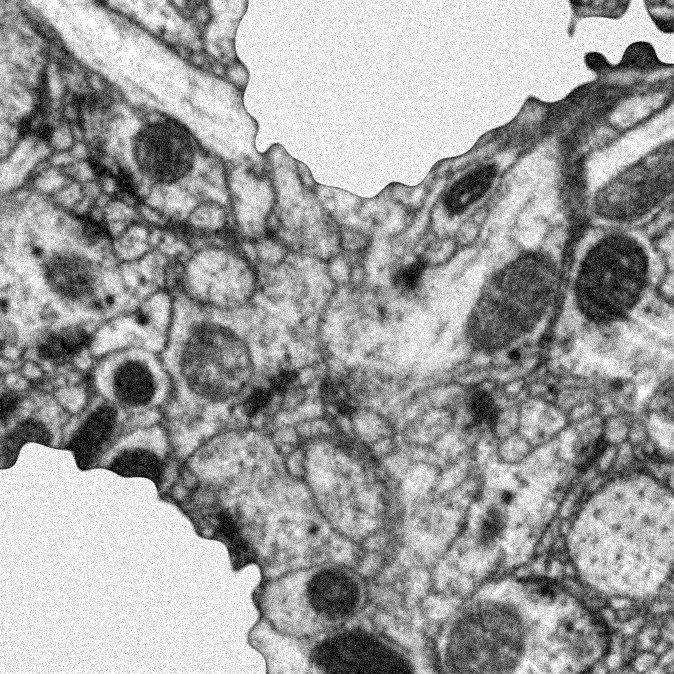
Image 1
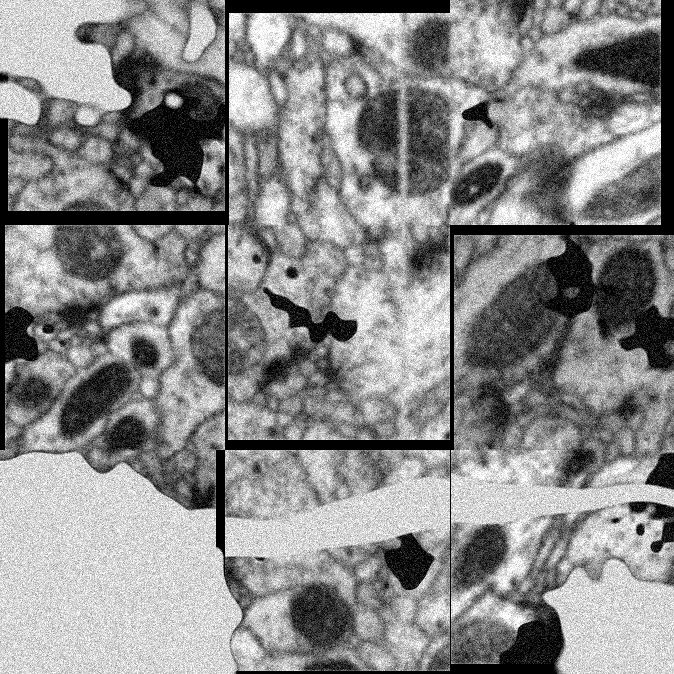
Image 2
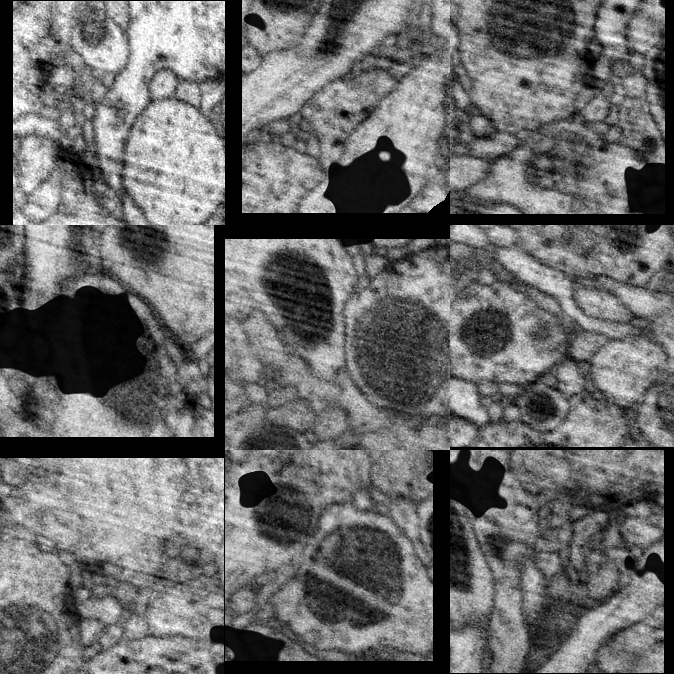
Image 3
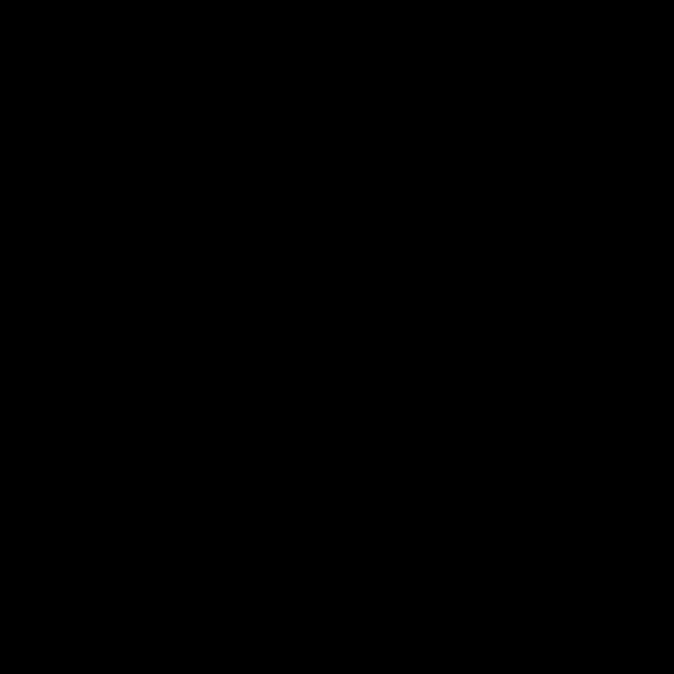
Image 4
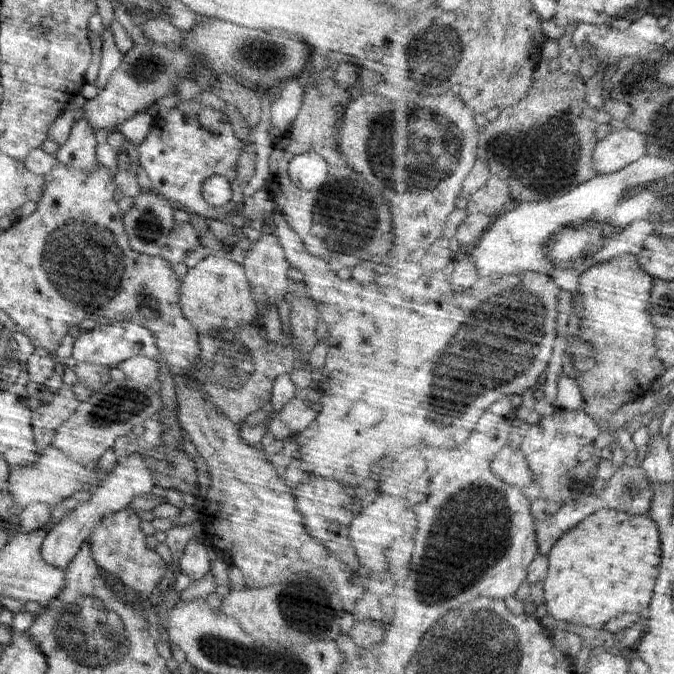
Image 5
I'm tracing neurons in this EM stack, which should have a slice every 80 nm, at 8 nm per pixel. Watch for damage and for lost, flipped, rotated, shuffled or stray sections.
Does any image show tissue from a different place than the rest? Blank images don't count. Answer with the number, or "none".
none

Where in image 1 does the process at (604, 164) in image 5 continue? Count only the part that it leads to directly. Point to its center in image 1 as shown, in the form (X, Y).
(629, 111)

